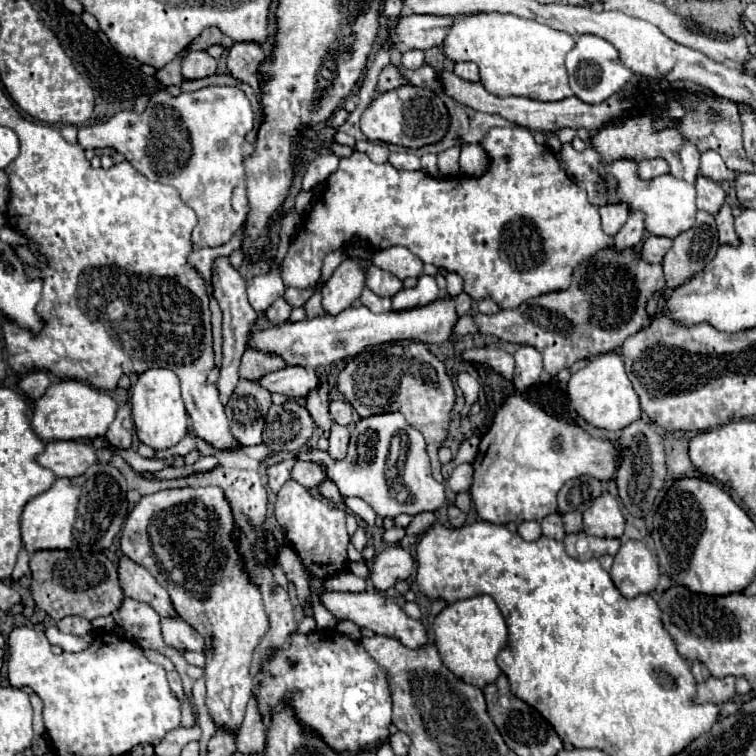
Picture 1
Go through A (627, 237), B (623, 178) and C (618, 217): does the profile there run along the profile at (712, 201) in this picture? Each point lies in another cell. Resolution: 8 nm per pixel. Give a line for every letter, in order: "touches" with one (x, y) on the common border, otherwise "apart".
A: apart
B: touches (696, 196)
C: apart

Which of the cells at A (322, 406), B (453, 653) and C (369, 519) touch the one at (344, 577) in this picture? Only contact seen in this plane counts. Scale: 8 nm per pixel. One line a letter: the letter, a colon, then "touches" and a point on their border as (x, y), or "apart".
A: apart
B: apart
C: apart

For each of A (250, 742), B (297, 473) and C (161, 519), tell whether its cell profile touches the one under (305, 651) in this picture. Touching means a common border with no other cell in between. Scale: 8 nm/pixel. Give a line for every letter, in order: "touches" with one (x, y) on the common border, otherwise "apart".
A: touches (258, 710)
B: apart
C: touches (253, 689)

